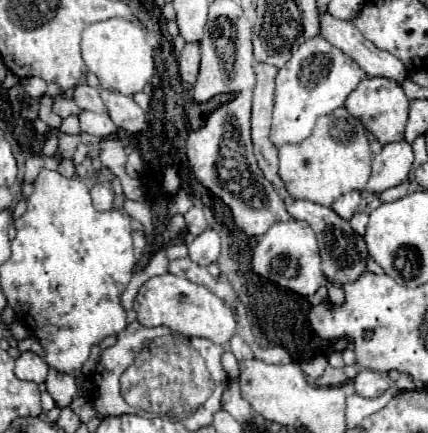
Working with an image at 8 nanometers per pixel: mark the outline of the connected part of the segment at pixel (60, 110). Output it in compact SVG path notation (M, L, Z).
M59 99L53 103L53 111L59 115L59 117L69 117L69 115L79 115L81 109L71 101L71 99Z

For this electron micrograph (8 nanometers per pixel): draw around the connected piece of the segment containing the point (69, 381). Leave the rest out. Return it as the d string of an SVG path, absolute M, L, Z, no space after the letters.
M49 369L49 375L47 375L45 385L47 385L47 391L55 399L55 405L59 409L69 407L71 401L75 399L75 395L79 393L75 379L71 375L61 373L61 371L55 371L55 369Z

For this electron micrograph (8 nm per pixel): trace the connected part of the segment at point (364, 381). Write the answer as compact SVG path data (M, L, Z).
M363 369L355 379L353 379L353 385L355 385L355 393L361 395L361 397L379 397L381 393L387 391L389 387L389 377L385 373L377 373L377 371L369 371L369 369Z

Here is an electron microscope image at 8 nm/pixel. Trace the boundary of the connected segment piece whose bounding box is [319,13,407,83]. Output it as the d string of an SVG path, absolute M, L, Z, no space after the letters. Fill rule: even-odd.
M329 13L319 17L321 35L345 55L355 59L359 67L371 77L391 77L401 83L407 77L407 69L403 63L393 57L389 51L377 49L371 41L367 41L361 31L351 21L341 21L331 17Z

